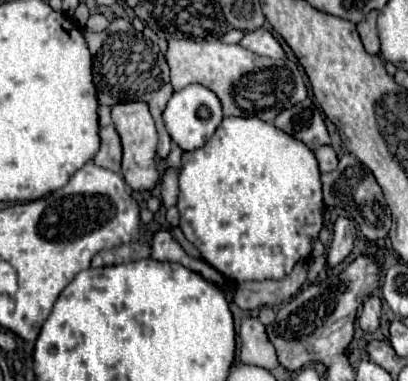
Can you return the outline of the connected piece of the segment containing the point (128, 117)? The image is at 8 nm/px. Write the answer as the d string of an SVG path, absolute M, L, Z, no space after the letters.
M127 101L127 103L117 103L111 109L111 117L115 121L117 133L121 137L123 143L123 177L127 181L127 185L135 191L143 191L143 189L153 189L159 181L159 171L157 165L153 161L155 151L157 151L157 131L155 131L155 123L153 117L149 113L149 107L143 101Z

